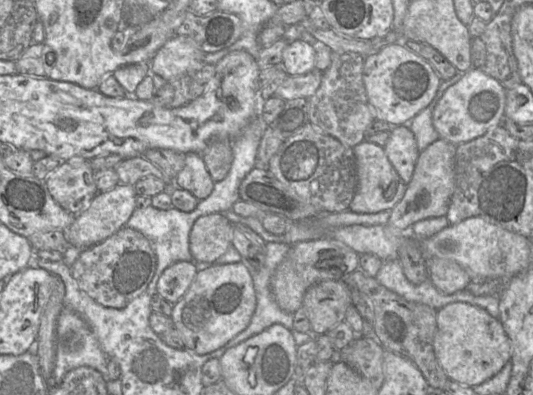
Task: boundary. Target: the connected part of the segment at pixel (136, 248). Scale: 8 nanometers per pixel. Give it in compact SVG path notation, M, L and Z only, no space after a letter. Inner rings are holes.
M123 226L103 241L83 249L70 266L70 272L78 287L98 304L122 309L146 289L155 266L156 256L147 238Z

